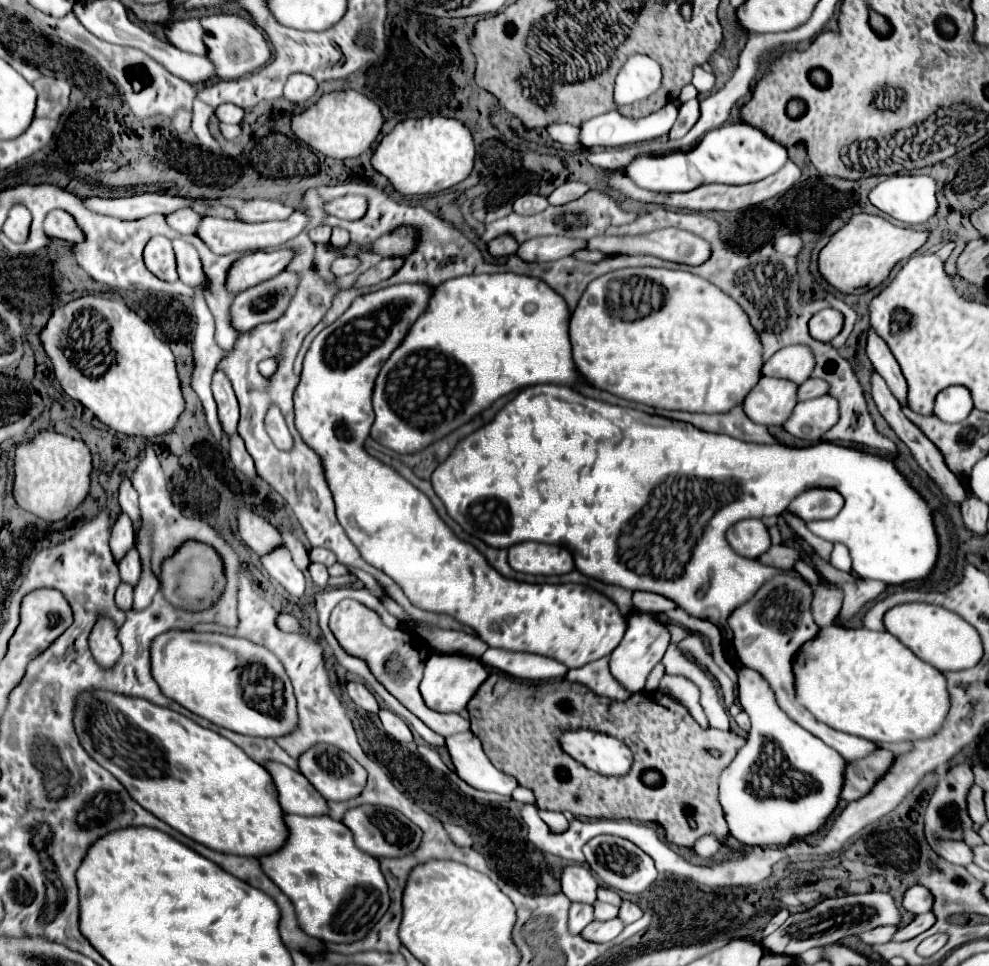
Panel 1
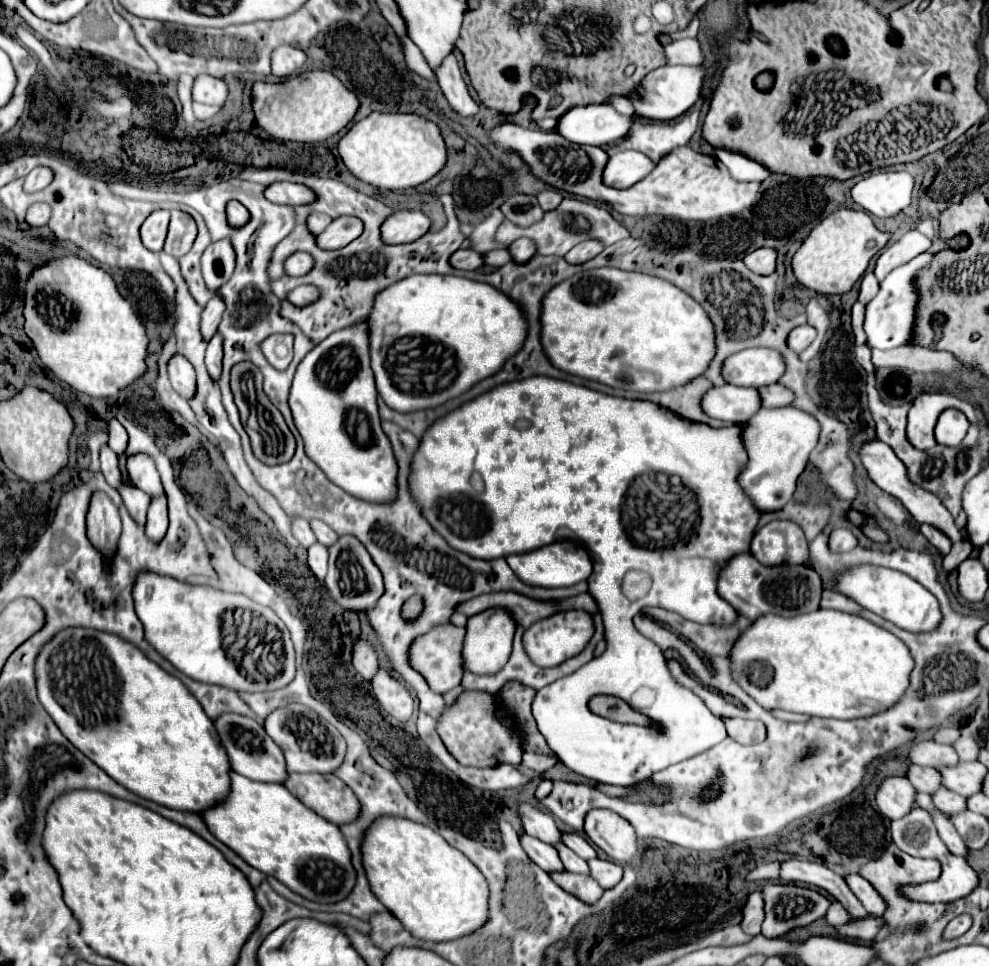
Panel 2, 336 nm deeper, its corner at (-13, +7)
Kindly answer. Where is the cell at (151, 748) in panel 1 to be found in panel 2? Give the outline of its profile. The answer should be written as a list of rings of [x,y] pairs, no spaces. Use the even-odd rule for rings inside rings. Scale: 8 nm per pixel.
[[[65,629],[37,657],[37,693],[63,735],[111,779],[135,795],[177,811],[203,813],[223,803],[231,789],[231,763],[219,743],[213,719],[183,683],[147,659],[135,645],[101,631]]]

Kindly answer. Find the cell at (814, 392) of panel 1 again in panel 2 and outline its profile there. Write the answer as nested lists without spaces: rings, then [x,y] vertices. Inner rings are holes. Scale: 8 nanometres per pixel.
[[[773,383],[767,387],[759,387],[763,407],[785,407],[795,401],[795,393],[789,387],[781,387],[781,383]]]

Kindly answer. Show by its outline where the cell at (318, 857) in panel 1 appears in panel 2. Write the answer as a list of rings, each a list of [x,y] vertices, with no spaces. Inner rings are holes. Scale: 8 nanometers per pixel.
[[[231,773],[231,793],[227,801],[219,803],[217,807],[211,807],[201,817],[211,829],[211,833],[217,835],[217,839],[221,839],[227,847],[237,851],[251,867],[279,879],[283,885],[287,885],[291,891],[299,893],[305,899],[317,903],[337,903],[347,899],[347,895],[351,895],[357,883],[357,871],[351,863],[351,849],[347,845],[347,839],[341,835],[341,829],[335,823],[323,819],[321,815],[315,815],[315,811],[311,811],[303,803],[299,803],[299,799],[295,799],[295,795],[291,795],[285,785],[259,783],[243,775]]]

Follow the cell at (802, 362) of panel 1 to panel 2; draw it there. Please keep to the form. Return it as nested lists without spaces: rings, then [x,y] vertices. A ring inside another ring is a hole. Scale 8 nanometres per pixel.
[[[765,347],[745,349],[731,355],[723,365],[723,377],[731,385],[763,387],[777,383],[783,377],[785,363],[779,351]]]

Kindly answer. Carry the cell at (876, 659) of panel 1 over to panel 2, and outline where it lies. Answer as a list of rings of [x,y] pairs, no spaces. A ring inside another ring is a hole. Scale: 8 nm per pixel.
[[[817,609],[797,617],[765,615],[757,619],[735,643],[731,663],[733,677],[763,709],[783,709],[833,719],[859,719],[893,707],[905,695],[909,675],[915,667],[911,653],[897,635],[859,615],[837,609]]]

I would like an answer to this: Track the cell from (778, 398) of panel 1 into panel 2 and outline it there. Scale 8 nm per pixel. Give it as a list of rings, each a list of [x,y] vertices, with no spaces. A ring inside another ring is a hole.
[[[723,385],[713,387],[703,397],[701,407],[713,419],[729,423],[747,423],[761,409],[761,399],[759,391],[753,387]]]

